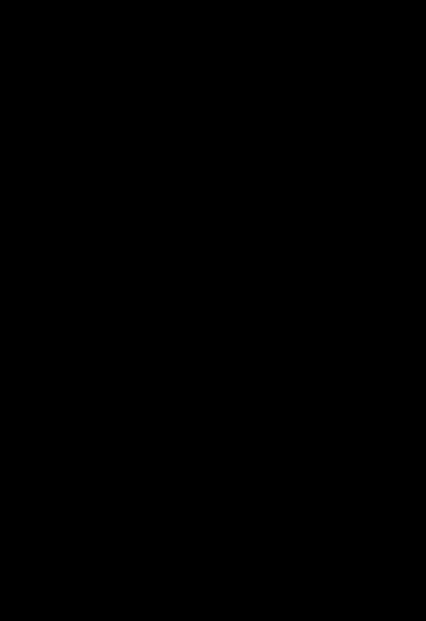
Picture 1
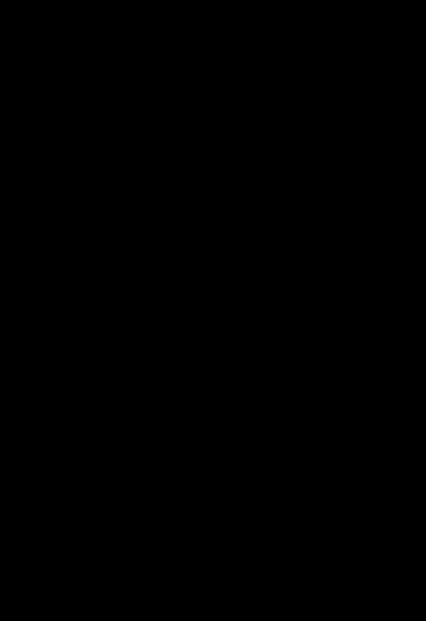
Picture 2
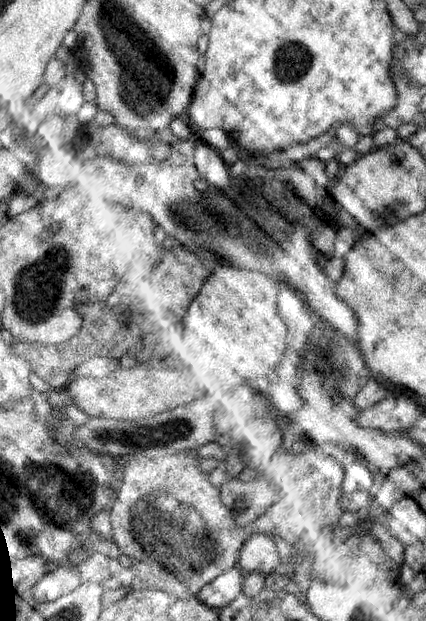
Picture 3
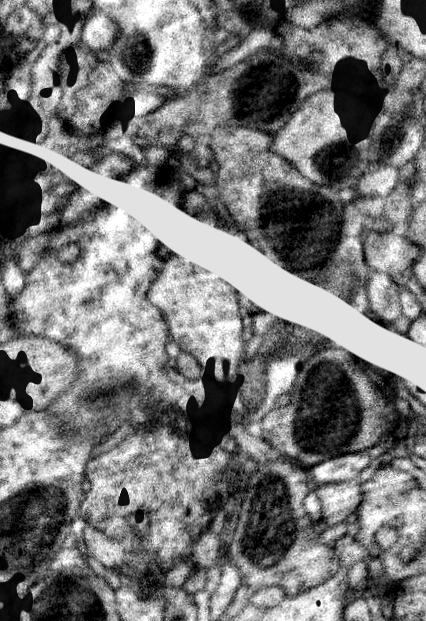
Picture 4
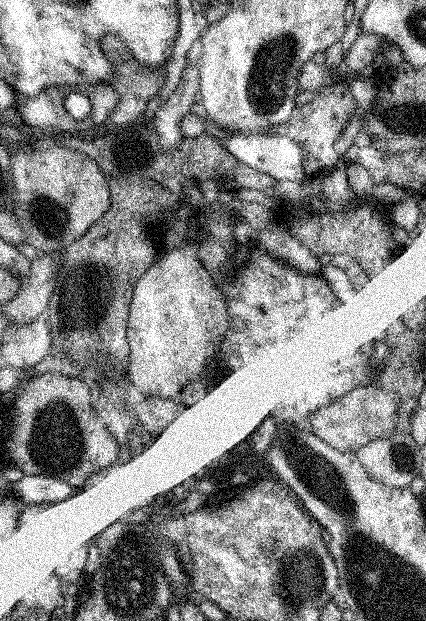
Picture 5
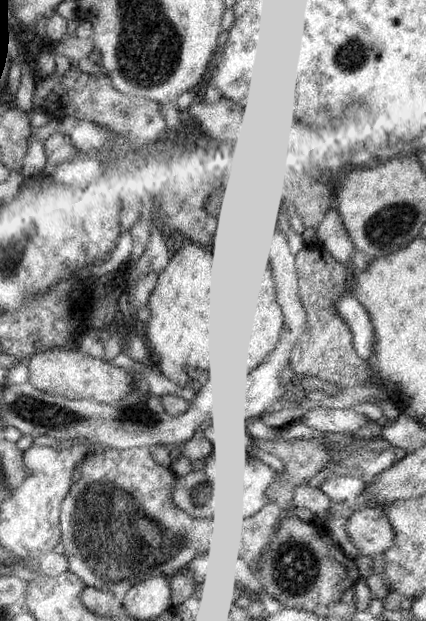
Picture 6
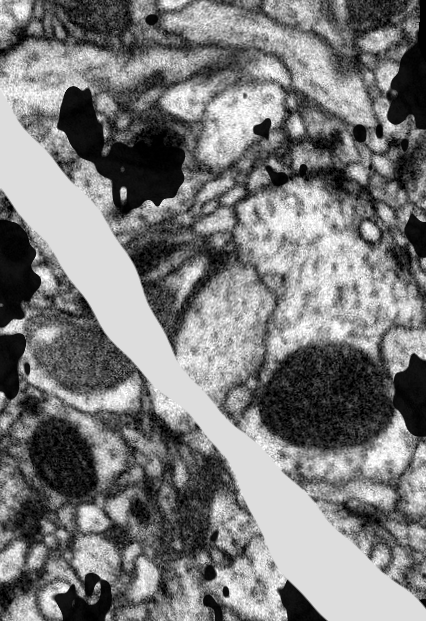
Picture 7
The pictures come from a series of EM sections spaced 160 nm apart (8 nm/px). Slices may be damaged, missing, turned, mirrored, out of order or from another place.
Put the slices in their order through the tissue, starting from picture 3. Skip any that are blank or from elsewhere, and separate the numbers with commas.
3, 6, 5, 4, 7

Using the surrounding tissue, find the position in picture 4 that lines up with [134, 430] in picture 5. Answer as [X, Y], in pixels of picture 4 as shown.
[243, 409]

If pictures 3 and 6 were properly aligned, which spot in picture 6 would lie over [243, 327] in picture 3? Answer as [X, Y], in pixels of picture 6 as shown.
[199, 308]

